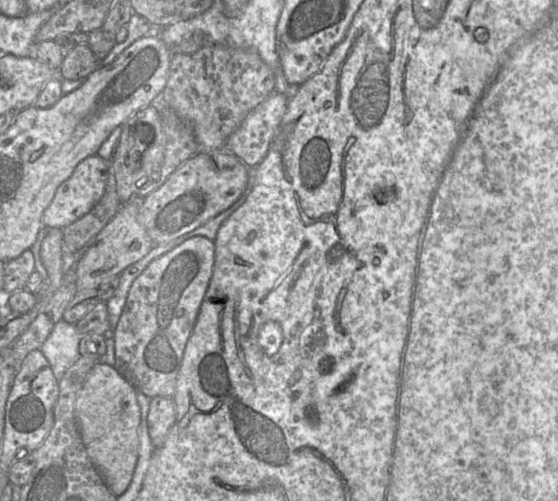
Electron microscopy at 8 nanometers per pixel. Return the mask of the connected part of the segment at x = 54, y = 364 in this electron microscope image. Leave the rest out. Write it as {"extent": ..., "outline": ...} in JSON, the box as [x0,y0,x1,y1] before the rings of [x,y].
{"extent":[40,320,81,381],"outline":[[[60,320],[40,347],[54,376],[59,381],[65,371],[81,356],[81,334],[75,324]]]}

